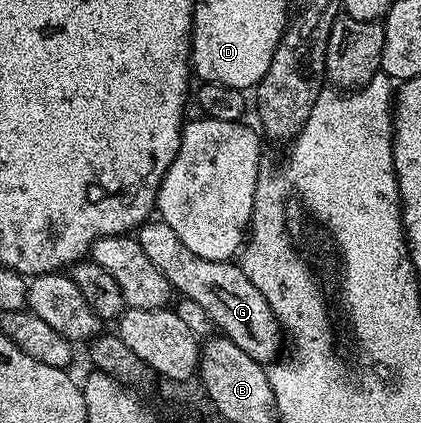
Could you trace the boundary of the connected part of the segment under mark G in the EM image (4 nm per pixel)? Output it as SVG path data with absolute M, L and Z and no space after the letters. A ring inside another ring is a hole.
M162 220L144 222L137 231L137 237L141 248L145 250L145 256L149 256L161 276L169 280L172 291L201 304L209 314L214 329L222 337L233 340L241 352L249 352L253 360L264 364L270 363L280 353L279 345L285 342L284 331L265 296L261 296L249 276L245 276L242 265L234 261L218 262L196 256L194 252L189 252L189 248L185 248L185 244L181 244L181 240L177 240L177 232L173 232L173 228L169 228L169 224Z

